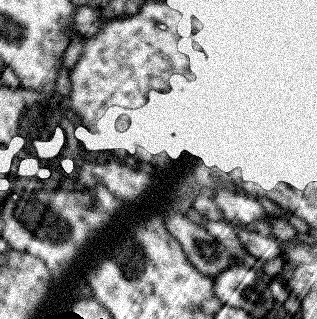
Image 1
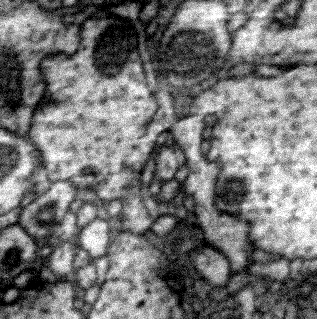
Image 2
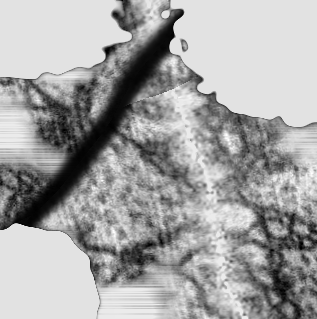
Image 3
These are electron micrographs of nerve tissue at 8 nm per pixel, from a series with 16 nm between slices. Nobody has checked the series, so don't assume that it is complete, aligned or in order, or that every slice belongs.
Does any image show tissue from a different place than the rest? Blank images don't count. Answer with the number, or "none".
none

